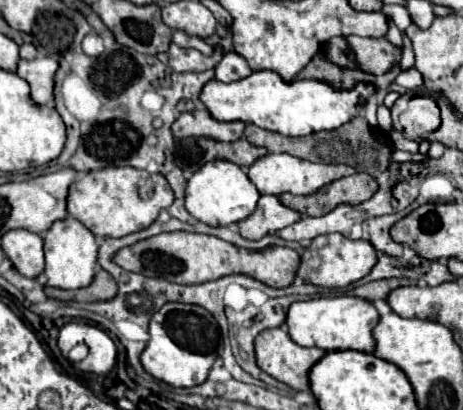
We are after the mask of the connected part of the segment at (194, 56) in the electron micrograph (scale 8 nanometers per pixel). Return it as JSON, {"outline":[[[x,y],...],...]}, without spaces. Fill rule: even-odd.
{"outline":[[[171,45],[167,53],[169,53],[169,67],[173,71],[179,71],[179,73],[207,71],[207,69],[213,69],[221,61],[223,47],[215,45],[211,55],[203,55],[197,49],[181,49],[179,45]]]}

